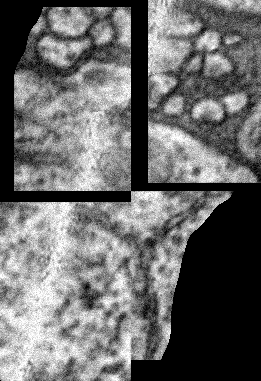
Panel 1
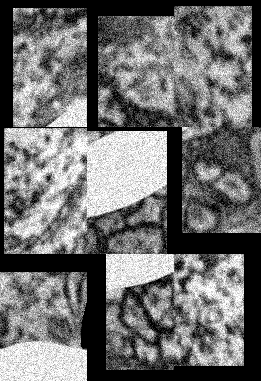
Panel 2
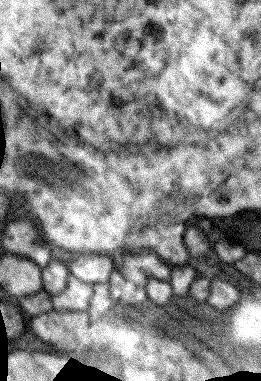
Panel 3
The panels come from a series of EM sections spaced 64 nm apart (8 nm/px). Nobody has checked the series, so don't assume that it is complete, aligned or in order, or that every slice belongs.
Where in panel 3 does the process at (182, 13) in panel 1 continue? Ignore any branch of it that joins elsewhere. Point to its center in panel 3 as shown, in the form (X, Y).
(160, 292)

